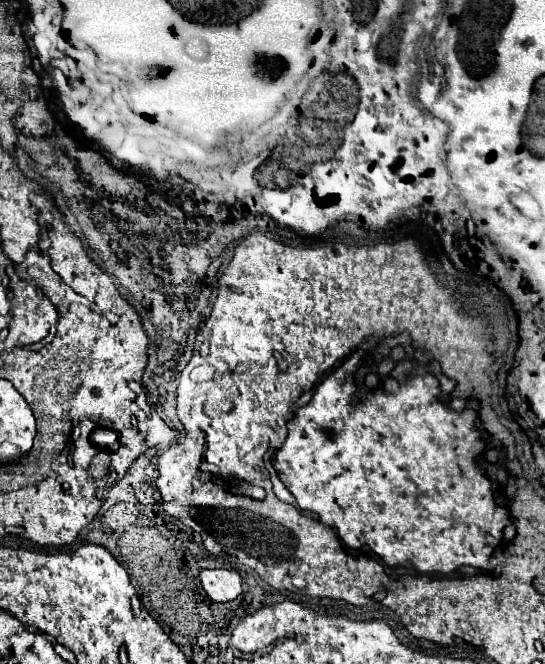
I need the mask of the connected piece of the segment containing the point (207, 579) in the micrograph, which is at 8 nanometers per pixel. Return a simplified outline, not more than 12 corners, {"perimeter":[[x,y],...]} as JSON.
{"perimeter":[[202,570],[200,582],[214,602],[242,594],[236,570]]}

